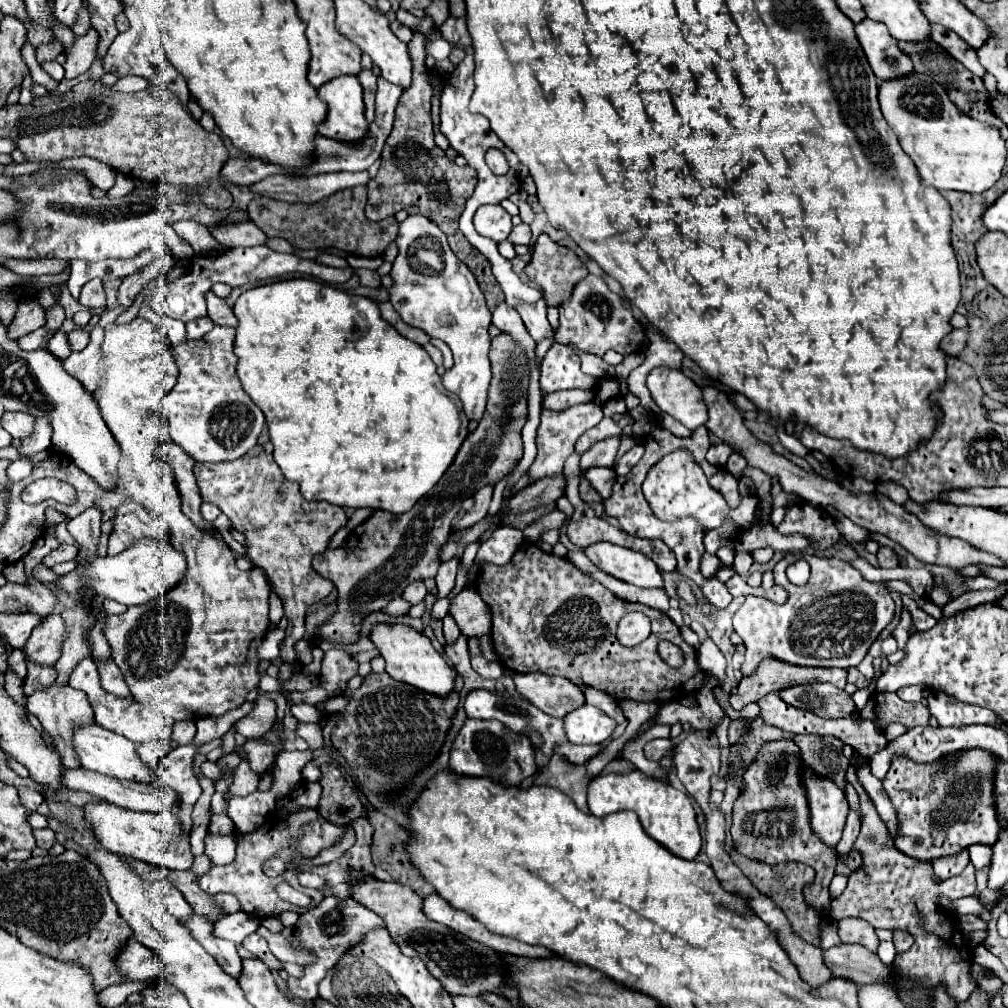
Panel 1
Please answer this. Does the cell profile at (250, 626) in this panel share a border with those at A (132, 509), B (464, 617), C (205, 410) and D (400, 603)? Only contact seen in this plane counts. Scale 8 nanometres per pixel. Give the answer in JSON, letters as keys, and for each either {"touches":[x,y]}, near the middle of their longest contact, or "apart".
{"A":{"touches":[153,514]},"B":"apart","C":{"touches":[171,389]},"D":"apart"}

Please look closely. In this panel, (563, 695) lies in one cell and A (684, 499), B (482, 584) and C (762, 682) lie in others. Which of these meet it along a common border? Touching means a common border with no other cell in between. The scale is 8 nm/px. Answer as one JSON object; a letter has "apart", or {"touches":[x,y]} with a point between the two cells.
{"A":"apart","B":{"touches":[547,674]},"C":"apart"}

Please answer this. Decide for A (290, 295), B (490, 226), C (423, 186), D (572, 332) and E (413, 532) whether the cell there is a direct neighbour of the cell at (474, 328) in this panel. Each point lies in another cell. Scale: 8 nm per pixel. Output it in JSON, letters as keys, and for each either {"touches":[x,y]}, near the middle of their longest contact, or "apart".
{"A":{"touches":[444,386]},"B":"apart","C":{"touches":[457,257]},"D":"apart","E":{"touches":[490,380]}}

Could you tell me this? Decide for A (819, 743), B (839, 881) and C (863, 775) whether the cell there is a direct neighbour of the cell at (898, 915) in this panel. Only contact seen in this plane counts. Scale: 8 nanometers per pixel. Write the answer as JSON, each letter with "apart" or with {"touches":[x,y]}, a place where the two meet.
{"A":{"touches":[845,773]},"B":{"touches":[842,890]},"C":{"touches":[872,803]}}

